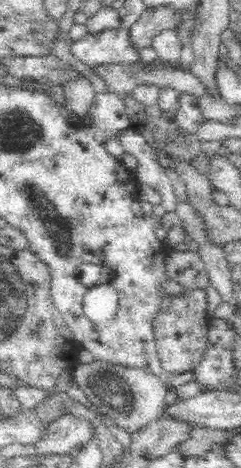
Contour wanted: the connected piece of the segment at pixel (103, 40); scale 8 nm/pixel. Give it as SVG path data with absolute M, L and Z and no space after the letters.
M120 27L99 33L88 33L74 42L72 53L83 59L89 66L93 64L140 63L141 46L134 44L131 28Z

